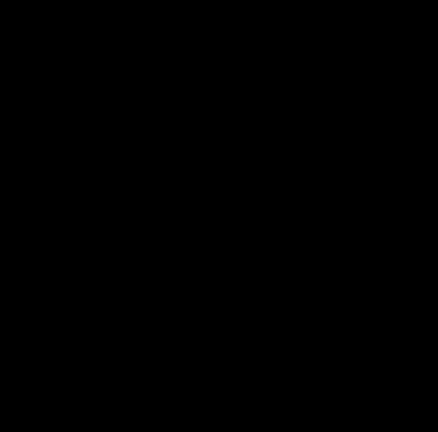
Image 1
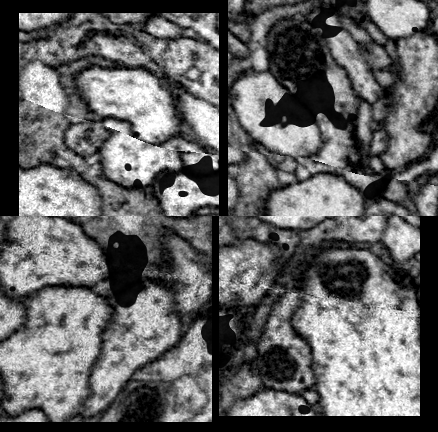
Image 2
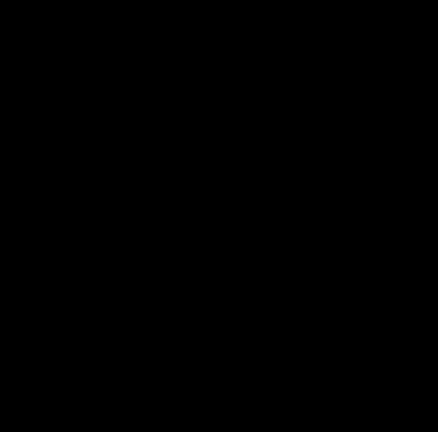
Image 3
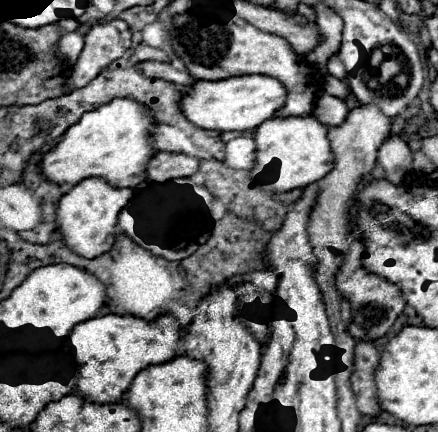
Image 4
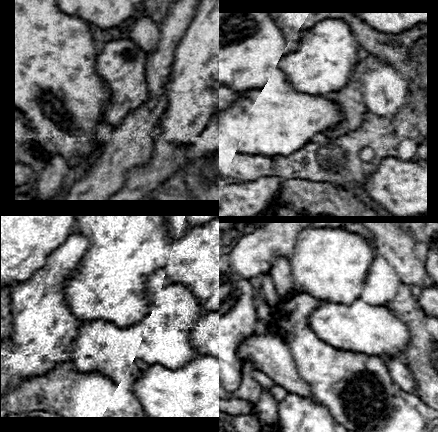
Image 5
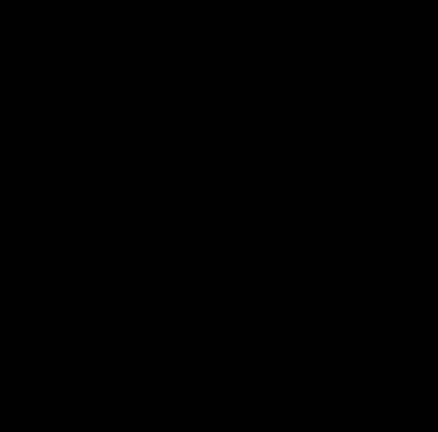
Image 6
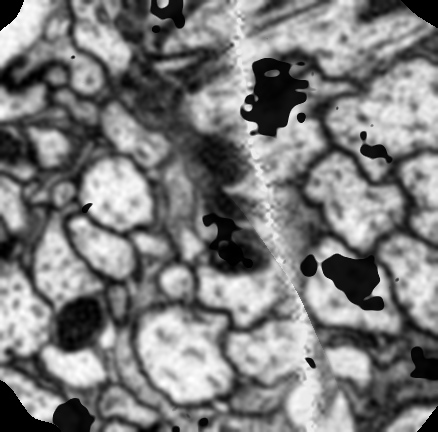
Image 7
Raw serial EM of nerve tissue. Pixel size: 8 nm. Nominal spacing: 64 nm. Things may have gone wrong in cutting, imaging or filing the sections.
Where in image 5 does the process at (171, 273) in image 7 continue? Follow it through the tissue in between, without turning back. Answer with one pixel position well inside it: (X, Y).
(432, 301)

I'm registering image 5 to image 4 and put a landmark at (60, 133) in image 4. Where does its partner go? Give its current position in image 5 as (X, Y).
(318, 144)

